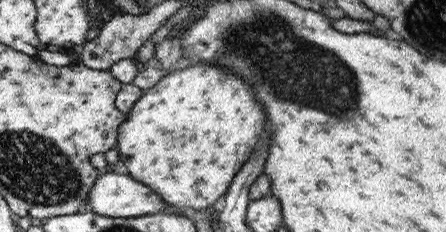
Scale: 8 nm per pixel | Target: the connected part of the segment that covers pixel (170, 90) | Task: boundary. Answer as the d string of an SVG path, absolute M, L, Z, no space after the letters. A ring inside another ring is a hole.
M194 63L190 66L167 72L167 75L162 77L154 87L145 91L143 95L135 102L130 112L126 113L127 120L119 127L118 134L118 152L120 155L120 162L127 166L128 174L131 177L135 177L142 184L148 185L154 192L159 193L161 197L169 206L168 210L179 214L188 208L193 208L195 212L206 210L207 212L216 208L230 188L233 178L238 174L238 171L242 168L242 165L247 161L247 158L251 155L255 149L256 143L264 136L264 124L266 124L266 111L262 108L262 104L256 99L252 86L246 83L244 79L220 66L216 66L212 63Z

